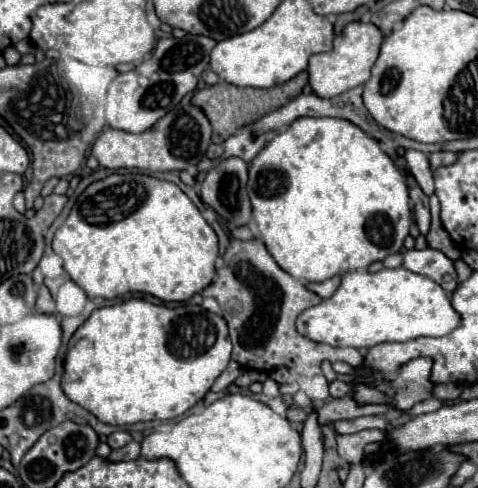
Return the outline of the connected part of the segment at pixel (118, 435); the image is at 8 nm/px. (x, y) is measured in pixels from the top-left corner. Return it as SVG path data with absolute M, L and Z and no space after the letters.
M116 431L116 433L112 433L110 437L108 437L108 445L112 447L112 449L120 449L120 447L124 447L126 443L130 443L132 441L132 435L128 433L128 431Z

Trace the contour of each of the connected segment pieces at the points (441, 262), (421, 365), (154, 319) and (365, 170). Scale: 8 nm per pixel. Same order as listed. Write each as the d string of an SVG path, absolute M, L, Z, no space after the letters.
M426 247L422 251L410 249L404 253L402 265L414 273L430 277L448 293L452 293L458 287L454 263L438 249L432 249L432 247Z
M418 357L408 361L396 375L394 383L400 387L394 395L396 407L400 411L410 411L414 403L420 403L424 399L432 397L432 381L430 381L430 369L432 369L432 359L428 357Z
M134 296L110 307L94 309L92 315L76 329L70 337L64 359L62 391L68 399L108 425L176 419L210 391L216 377L226 369L230 353L232 343L228 339L228 327L220 315L204 311L200 305L180 305L170 309Z
M300 117L288 125L286 131L278 133L254 159L250 165L250 179L248 179L248 195L252 201L252 217L258 225L260 239L268 255L274 259L274 263L280 267L282 273L290 275L292 279L298 279L304 287L306 283L315 281L326 281L334 275L344 275L344 271L358 271L358 269L368 269L370 263L382 261L388 255L396 253L402 249L404 239L410 229L410 197L408 197L408 185L404 173L396 167L396 163L380 149L376 139L372 139L368 133L364 133L360 127L356 127L348 119L338 119L338 117Z

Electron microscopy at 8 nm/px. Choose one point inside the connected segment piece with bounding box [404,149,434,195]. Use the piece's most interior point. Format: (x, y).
(417, 162)

